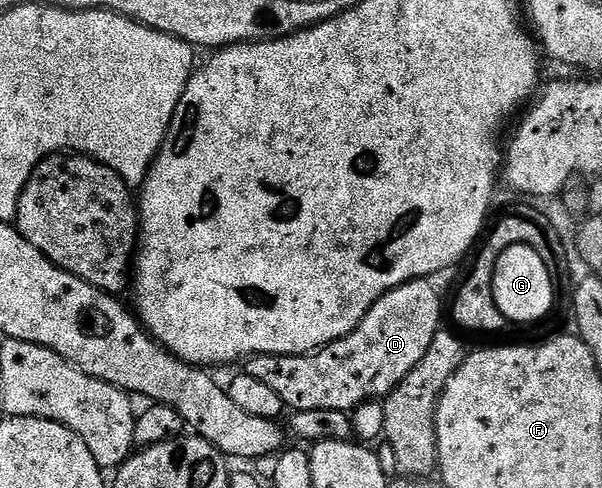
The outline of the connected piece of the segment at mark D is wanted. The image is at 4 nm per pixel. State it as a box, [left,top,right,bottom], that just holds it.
[243,278,442,412]

